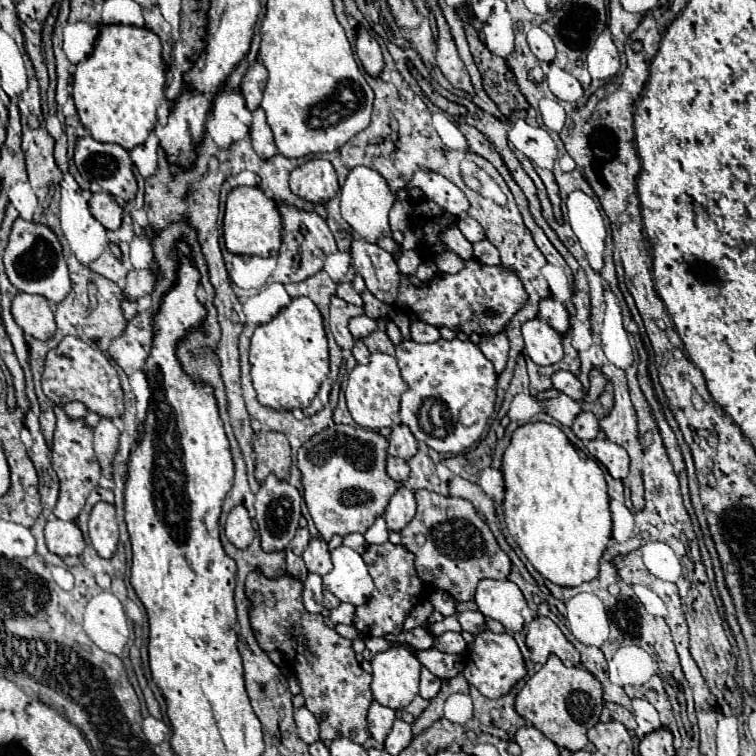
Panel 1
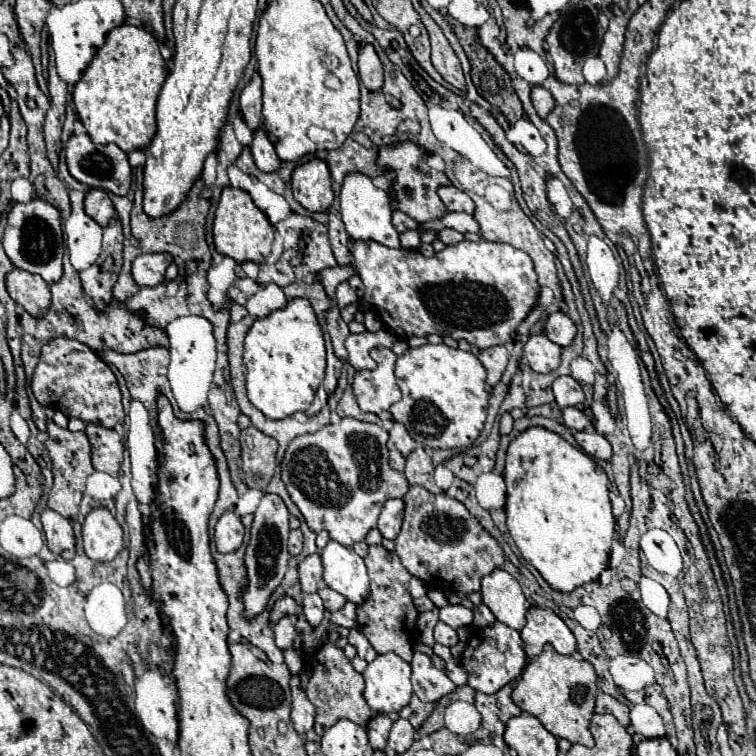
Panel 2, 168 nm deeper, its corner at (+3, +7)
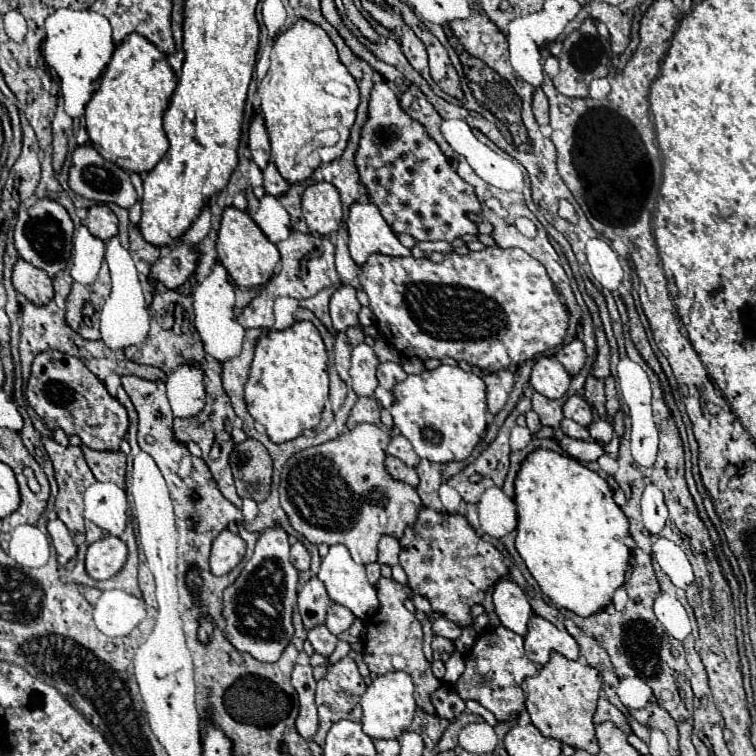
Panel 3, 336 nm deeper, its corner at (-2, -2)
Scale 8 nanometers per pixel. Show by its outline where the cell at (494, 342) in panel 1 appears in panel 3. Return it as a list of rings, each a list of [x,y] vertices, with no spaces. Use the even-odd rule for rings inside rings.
[[[511,371],[489,373],[485,375],[483,381],[487,385],[487,409],[489,413],[497,415],[505,407],[509,393],[513,389],[513,373]]]

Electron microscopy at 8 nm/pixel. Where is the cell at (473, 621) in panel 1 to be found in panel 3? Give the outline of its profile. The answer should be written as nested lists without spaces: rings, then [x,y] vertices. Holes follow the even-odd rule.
[[[445,617],[435,619],[435,621],[431,623],[431,629],[433,629],[435,635],[445,637],[445,639],[449,639],[449,641],[455,641],[455,639],[461,635],[461,629],[459,629],[457,625],[453,625],[453,623],[451,623],[449,619],[445,619]]]

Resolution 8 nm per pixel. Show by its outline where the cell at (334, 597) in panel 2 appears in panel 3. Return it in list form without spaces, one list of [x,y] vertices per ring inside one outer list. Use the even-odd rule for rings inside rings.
[[[333,603],[333,605],[329,607],[325,625],[327,625],[327,629],[329,629],[333,635],[339,635],[339,633],[343,633],[345,629],[349,629],[349,627],[353,625],[353,621],[355,621],[355,617],[353,617],[353,613],[351,613],[349,609]]]

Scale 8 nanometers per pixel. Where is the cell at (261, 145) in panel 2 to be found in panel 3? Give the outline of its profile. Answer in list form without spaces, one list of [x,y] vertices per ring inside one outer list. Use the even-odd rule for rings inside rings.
[[[273,163],[267,165],[267,169],[263,171],[263,185],[265,185],[265,191],[267,195],[273,195],[273,197],[283,197],[289,189],[289,183],[277,173],[277,167]]]

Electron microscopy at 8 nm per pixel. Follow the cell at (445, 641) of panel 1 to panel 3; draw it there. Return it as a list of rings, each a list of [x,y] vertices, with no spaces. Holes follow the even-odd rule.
[[[433,637],[433,641],[431,641],[431,649],[433,651],[439,651],[439,653],[453,653],[453,643],[449,641],[449,639],[445,639],[445,637]]]

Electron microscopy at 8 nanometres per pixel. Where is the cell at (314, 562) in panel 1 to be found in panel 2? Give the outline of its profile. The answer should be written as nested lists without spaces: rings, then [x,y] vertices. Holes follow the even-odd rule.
[[[318,552],[308,554],[306,558],[300,560],[298,564],[298,574],[300,574],[300,584],[302,584],[302,592],[316,592],[318,590],[318,582],[322,580],[322,558]]]

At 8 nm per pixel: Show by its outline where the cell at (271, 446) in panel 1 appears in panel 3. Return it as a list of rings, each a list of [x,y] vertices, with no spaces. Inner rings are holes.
[[[245,439],[237,443],[229,455],[229,465],[241,499],[261,503],[269,497],[273,461],[259,441]]]

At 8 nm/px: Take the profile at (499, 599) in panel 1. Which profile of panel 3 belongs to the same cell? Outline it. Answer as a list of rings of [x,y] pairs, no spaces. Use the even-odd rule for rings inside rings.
[[[511,579],[499,581],[493,591],[493,603],[495,603],[495,613],[501,619],[501,625],[519,635],[527,633],[531,605],[527,601],[527,595],[521,591],[517,583],[513,583]]]

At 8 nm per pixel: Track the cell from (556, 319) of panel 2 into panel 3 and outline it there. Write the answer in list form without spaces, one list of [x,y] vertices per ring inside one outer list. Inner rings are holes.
[[[575,339],[573,343],[563,345],[555,357],[557,357],[557,361],[567,369],[567,373],[569,373],[571,377],[575,377],[575,375],[583,369],[583,363],[585,363],[583,343],[581,343],[579,339]]]

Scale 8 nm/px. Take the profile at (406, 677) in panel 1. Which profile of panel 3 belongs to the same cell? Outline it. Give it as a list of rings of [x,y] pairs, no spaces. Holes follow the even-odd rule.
[[[387,673],[377,677],[365,691],[365,695],[361,697],[361,705],[363,705],[363,731],[371,737],[371,739],[397,739],[403,731],[409,729],[413,715],[415,715],[415,699],[413,699],[413,681],[407,673]]]

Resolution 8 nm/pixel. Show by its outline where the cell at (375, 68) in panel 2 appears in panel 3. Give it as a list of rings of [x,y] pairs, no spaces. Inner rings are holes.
[[[377,83],[377,85],[373,87],[373,91],[371,91],[371,99],[369,99],[369,115],[367,115],[367,121],[365,121],[363,129],[361,129],[359,147],[357,147],[357,151],[355,151],[355,167],[357,167],[357,171],[359,171],[359,181],[361,181],[361,183],[365,185],[365,189],[367,189],[369,201],[375,203],[375,205],[379,207],[379,213],[381,213],[383,219],[389,223],[389,227],[393,229],[395,235],[407,233],[407,235],[415,237],[417,241],[455,241],[455,239],[459,239],[461,235],[477,235],[477,223],[469,219],[469,213],[475,213],[475,215],[481,213],[481,201],[479,201],[477,195],[475,195],[475,187],[469,185],[469,183],[465,183],[465,181],[457,175],[457,171],[451,167],[451,161],[441,153],[439,145],[429,137],[429,133],[425,131],[425,127],[423,127],[419,121],[411,119],[409,113],[399,105],[397,95],[395,95],[395,91],[393,91],[391,85]]]

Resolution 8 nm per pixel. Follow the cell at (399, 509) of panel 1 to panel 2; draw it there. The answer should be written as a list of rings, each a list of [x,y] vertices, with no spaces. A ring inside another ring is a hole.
[[[390,498],[378,518],[378,530],[382,532],[384,538],[394,540],[400,532],[402,526],[402,516],[404,516],[404,500],[402,498]]]

